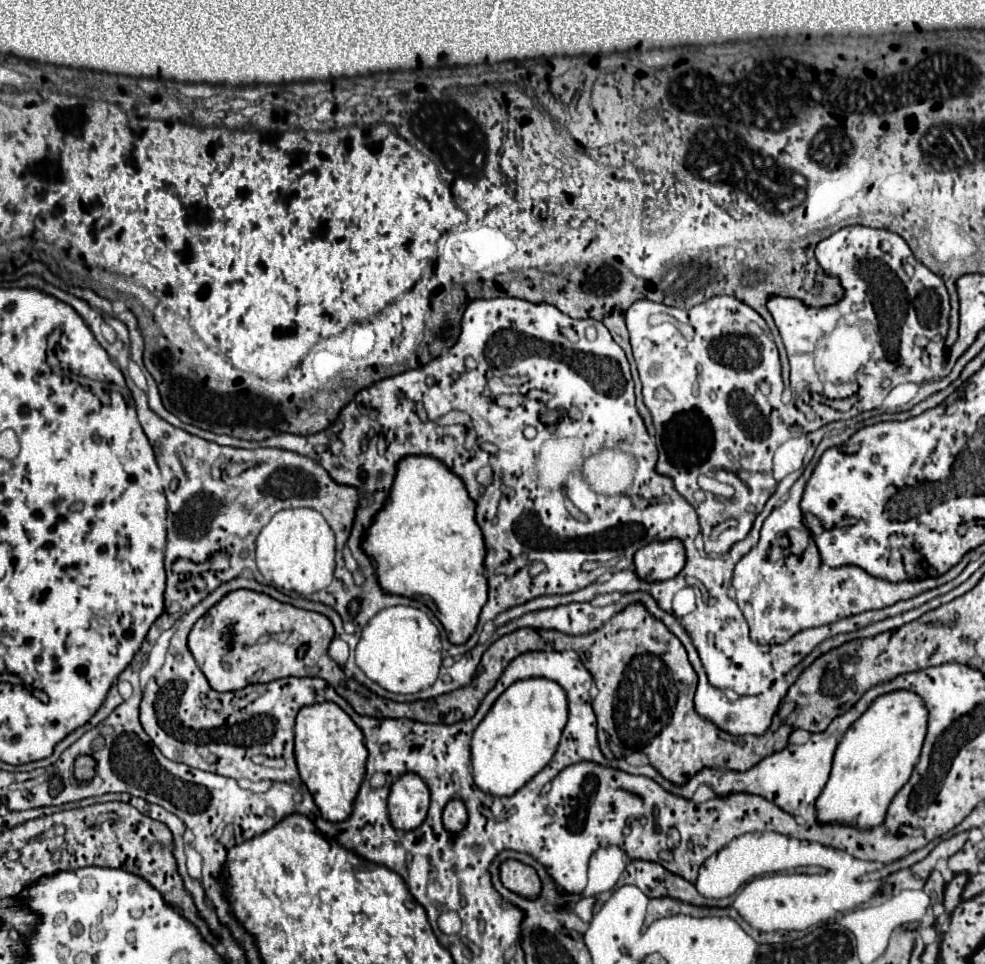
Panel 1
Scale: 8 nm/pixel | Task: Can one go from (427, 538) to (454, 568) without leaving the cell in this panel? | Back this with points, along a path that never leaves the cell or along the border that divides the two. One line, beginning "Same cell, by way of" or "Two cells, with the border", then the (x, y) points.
Same cell, by way of (437, 554)

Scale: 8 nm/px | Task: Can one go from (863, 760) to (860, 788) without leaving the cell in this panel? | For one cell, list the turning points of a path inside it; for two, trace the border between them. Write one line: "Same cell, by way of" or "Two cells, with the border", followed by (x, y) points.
Same cell, by way of (863, 774)

